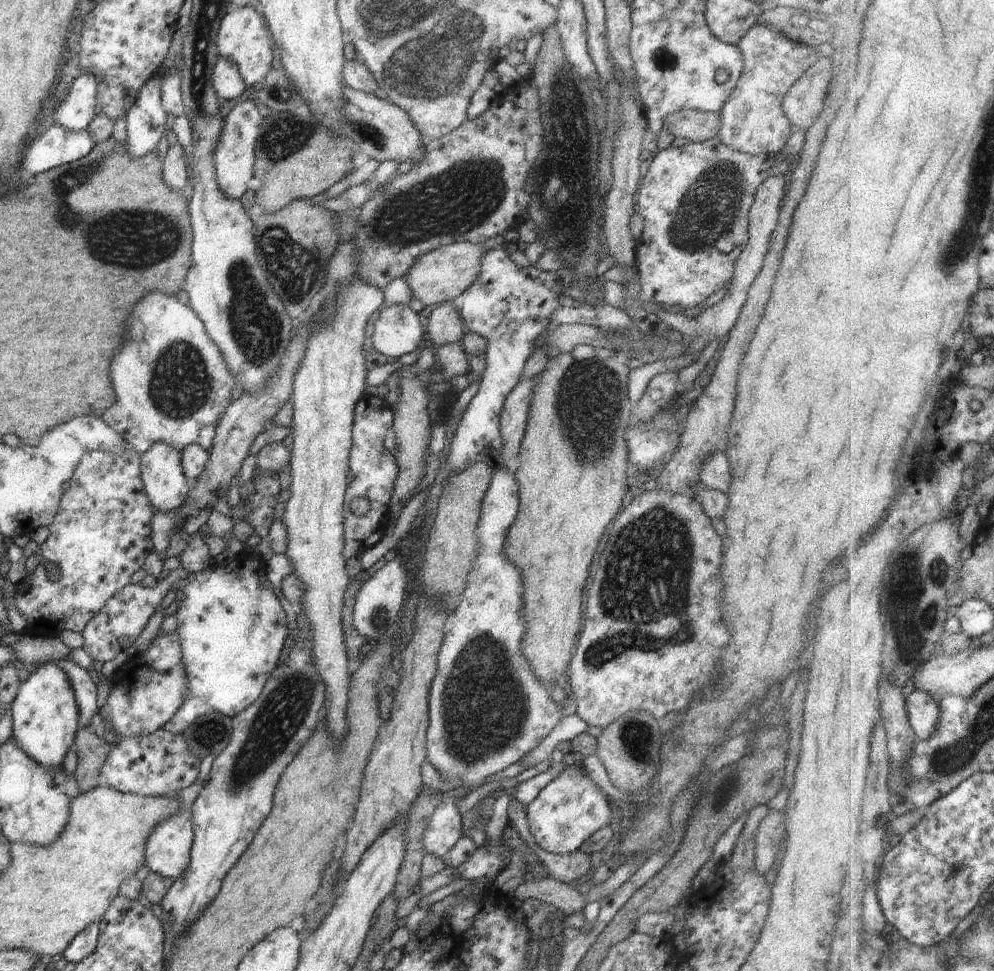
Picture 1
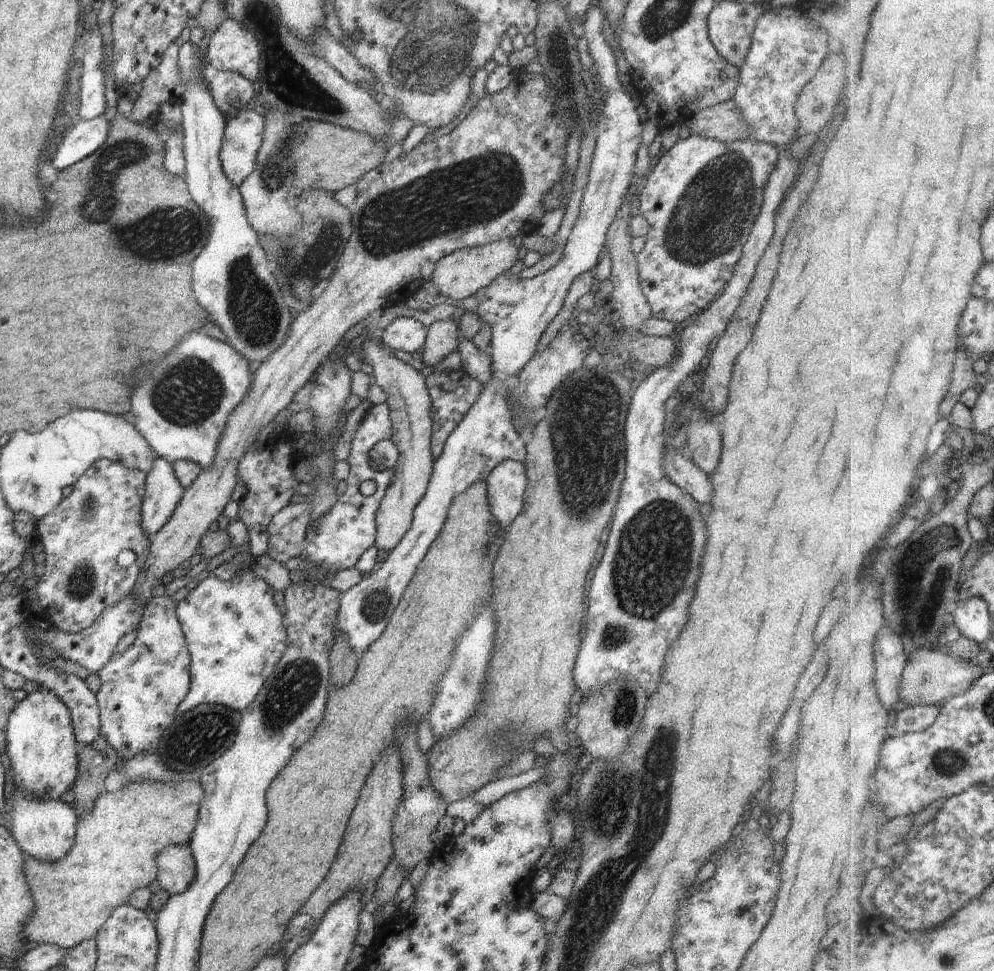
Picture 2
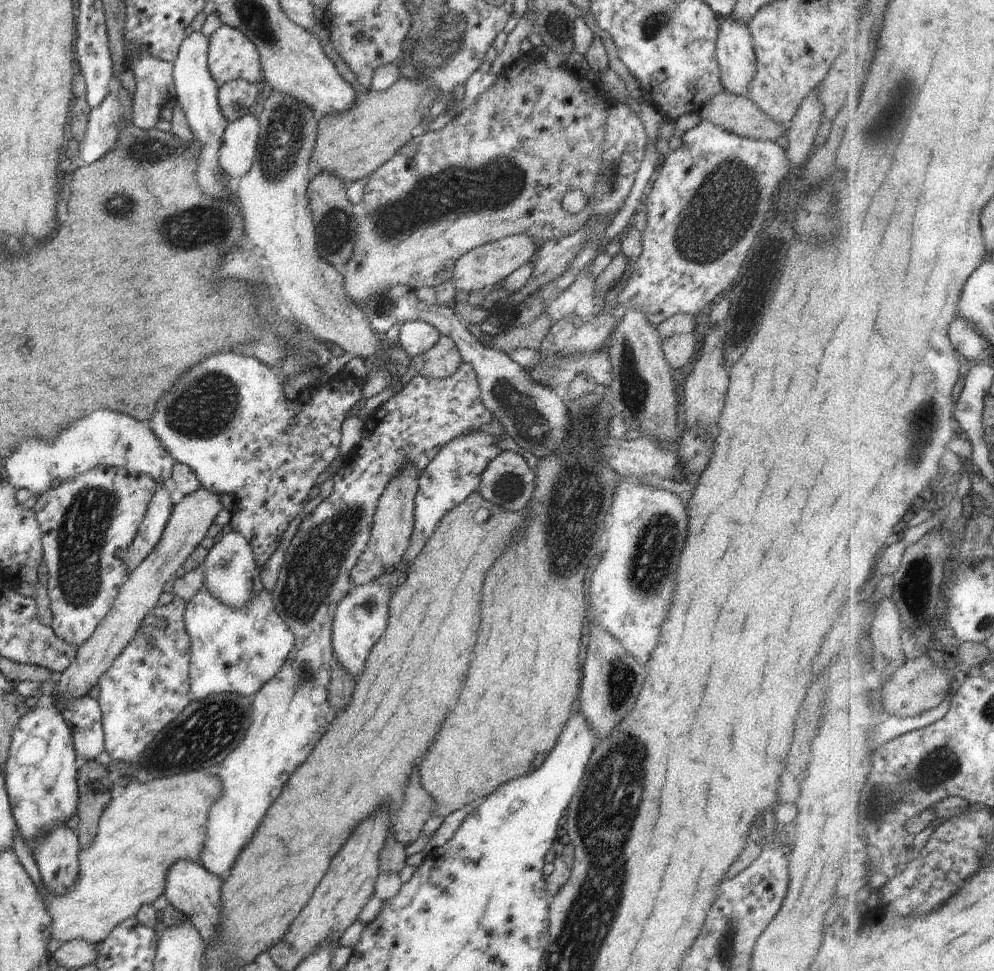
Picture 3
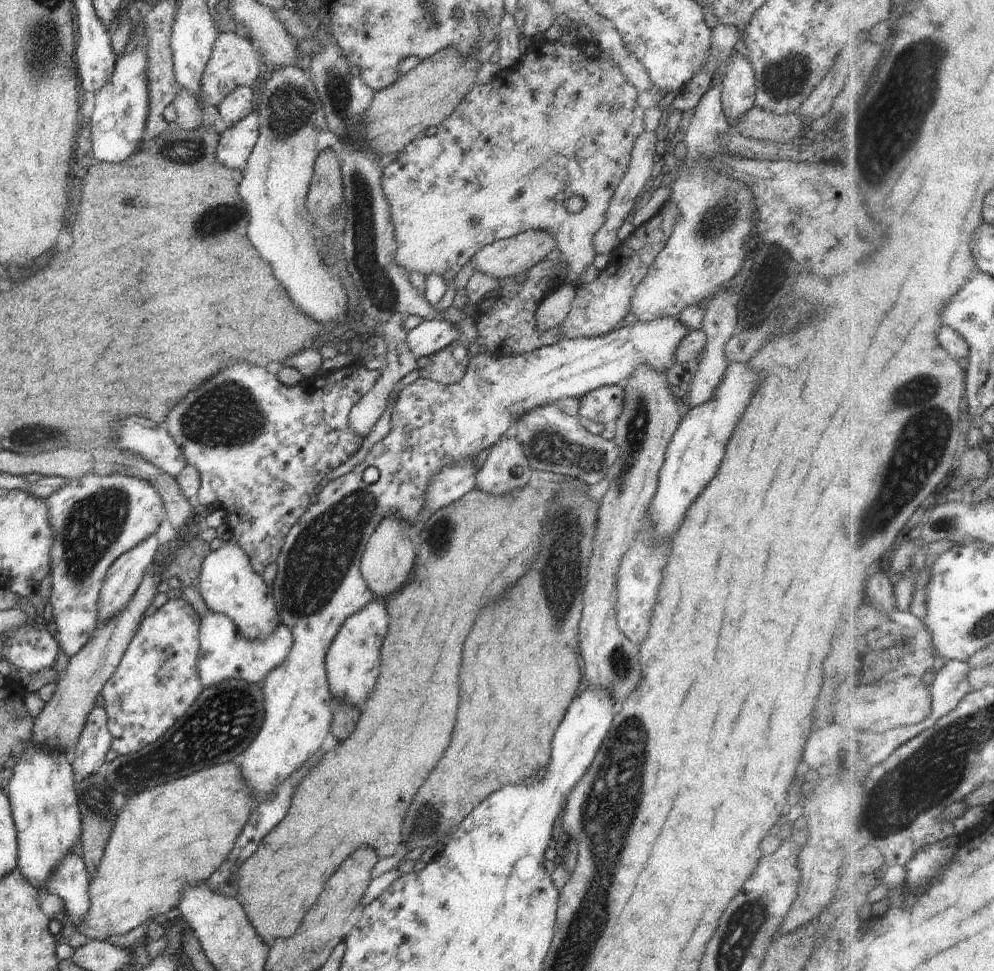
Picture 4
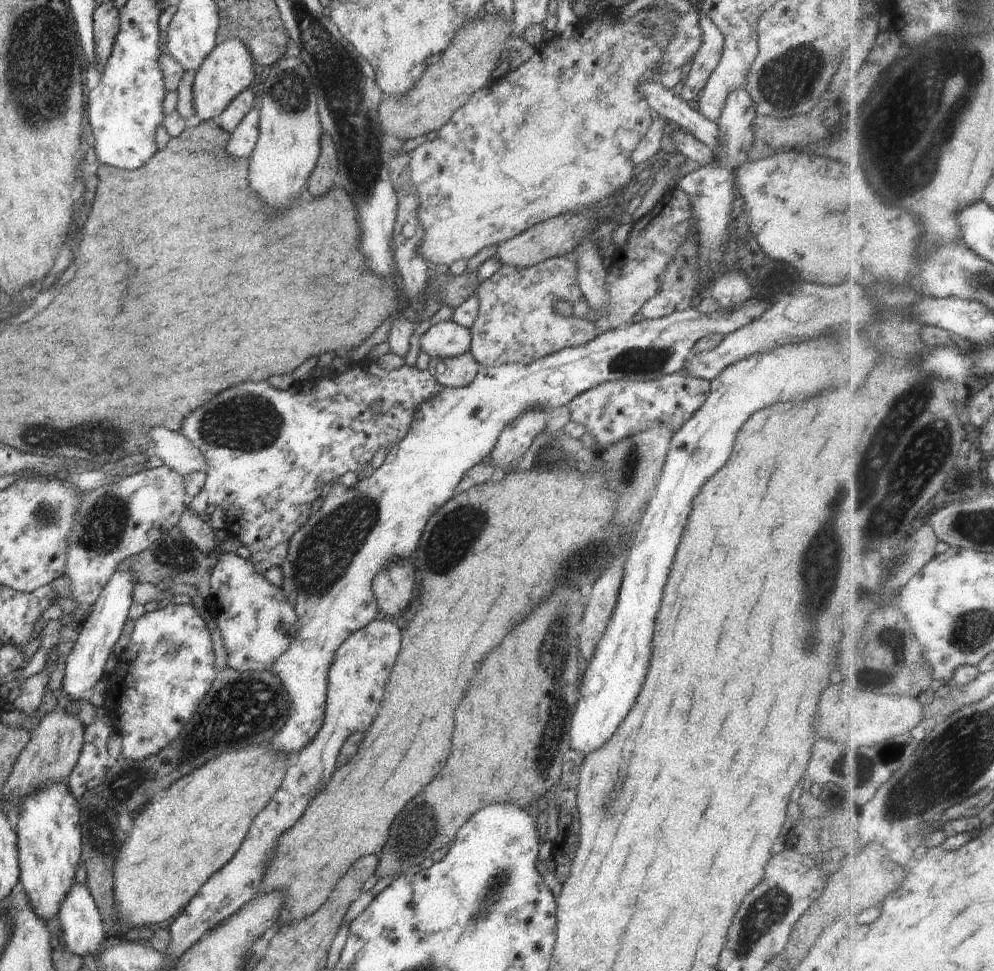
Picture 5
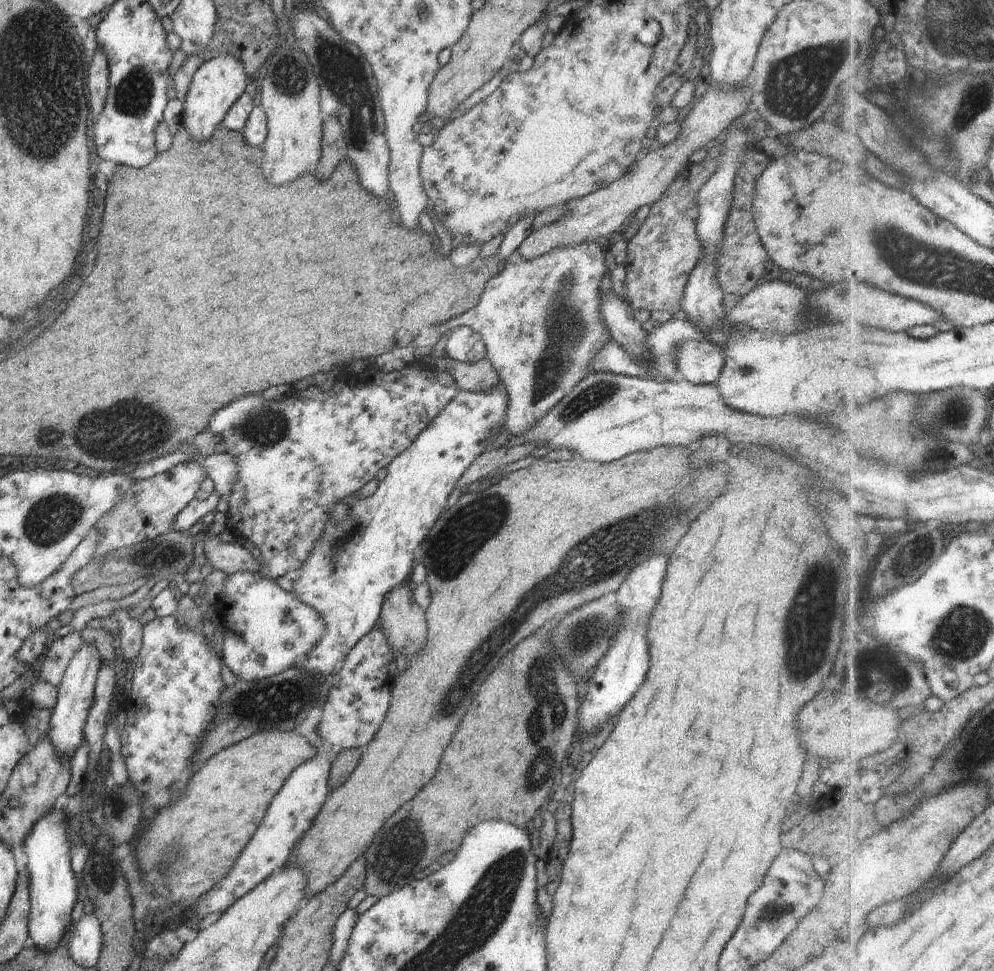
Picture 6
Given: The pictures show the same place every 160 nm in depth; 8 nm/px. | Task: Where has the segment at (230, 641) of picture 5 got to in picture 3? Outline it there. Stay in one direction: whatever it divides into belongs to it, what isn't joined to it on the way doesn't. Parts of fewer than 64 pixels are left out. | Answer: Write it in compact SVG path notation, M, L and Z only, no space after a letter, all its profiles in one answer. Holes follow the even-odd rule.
M231 531L219 535L202 566L208 592L228 608L245 609L247 604L264 590L260 580L260 567L256 564L250 543L240 533Z

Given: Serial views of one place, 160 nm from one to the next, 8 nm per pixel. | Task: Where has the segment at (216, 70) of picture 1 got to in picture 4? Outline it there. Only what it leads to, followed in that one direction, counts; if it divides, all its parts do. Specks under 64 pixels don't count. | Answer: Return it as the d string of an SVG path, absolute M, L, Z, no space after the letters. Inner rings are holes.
M252 87L235 88L218 106L219 120L230 128L245 116L256 112L257 93Z

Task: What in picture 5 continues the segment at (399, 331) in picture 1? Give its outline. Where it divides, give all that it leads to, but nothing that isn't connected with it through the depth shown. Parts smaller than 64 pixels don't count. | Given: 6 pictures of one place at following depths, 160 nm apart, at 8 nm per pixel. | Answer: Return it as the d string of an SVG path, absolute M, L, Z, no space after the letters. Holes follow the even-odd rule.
M454 321L433 325L420 338L420 348L434 359L457 357L467 353L471 345L470 329Z

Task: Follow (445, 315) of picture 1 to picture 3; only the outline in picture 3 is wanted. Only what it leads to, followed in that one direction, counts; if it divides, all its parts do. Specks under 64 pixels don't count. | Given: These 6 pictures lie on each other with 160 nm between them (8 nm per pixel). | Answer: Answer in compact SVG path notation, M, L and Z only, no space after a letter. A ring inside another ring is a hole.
M440 335L438 342L424 354L412 358L406 371L410 378L432 377L445 379L452 376L463 363L461 354L454 341L446 335Z

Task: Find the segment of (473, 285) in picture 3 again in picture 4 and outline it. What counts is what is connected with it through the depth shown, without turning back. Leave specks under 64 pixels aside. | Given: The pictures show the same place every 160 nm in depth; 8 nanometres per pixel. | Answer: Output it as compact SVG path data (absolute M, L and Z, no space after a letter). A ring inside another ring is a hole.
M547 230L524 231L516 236L500 239L484 248L481 248L470 260L475 271L483 272L495 279L516 277L525 273L540 261L550 257L550 254L557 249L556 239Z

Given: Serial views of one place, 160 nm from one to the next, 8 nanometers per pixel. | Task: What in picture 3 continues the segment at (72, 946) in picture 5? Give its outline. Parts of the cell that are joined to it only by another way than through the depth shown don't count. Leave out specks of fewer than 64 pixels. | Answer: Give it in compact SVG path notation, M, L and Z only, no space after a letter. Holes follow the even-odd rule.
M66 824L43 836L33 852L42 883L55 895L65 895L79 879L79 852L76 834Z

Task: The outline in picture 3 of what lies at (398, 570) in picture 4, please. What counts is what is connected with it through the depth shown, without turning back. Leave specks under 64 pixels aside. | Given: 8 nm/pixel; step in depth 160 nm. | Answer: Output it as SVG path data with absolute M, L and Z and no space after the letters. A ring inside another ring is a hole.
M411 463L388 483L386 490L381 494L373 516L366 550L360 555L359 561L351 570L351 579L356 585L377 582L377 578L384 573L386 568L403 560L403 556L410 546L410 537L413 533L413 512L415 509L415 494L419 489L417 481L419 476L420 470L416 469L416 466Z

